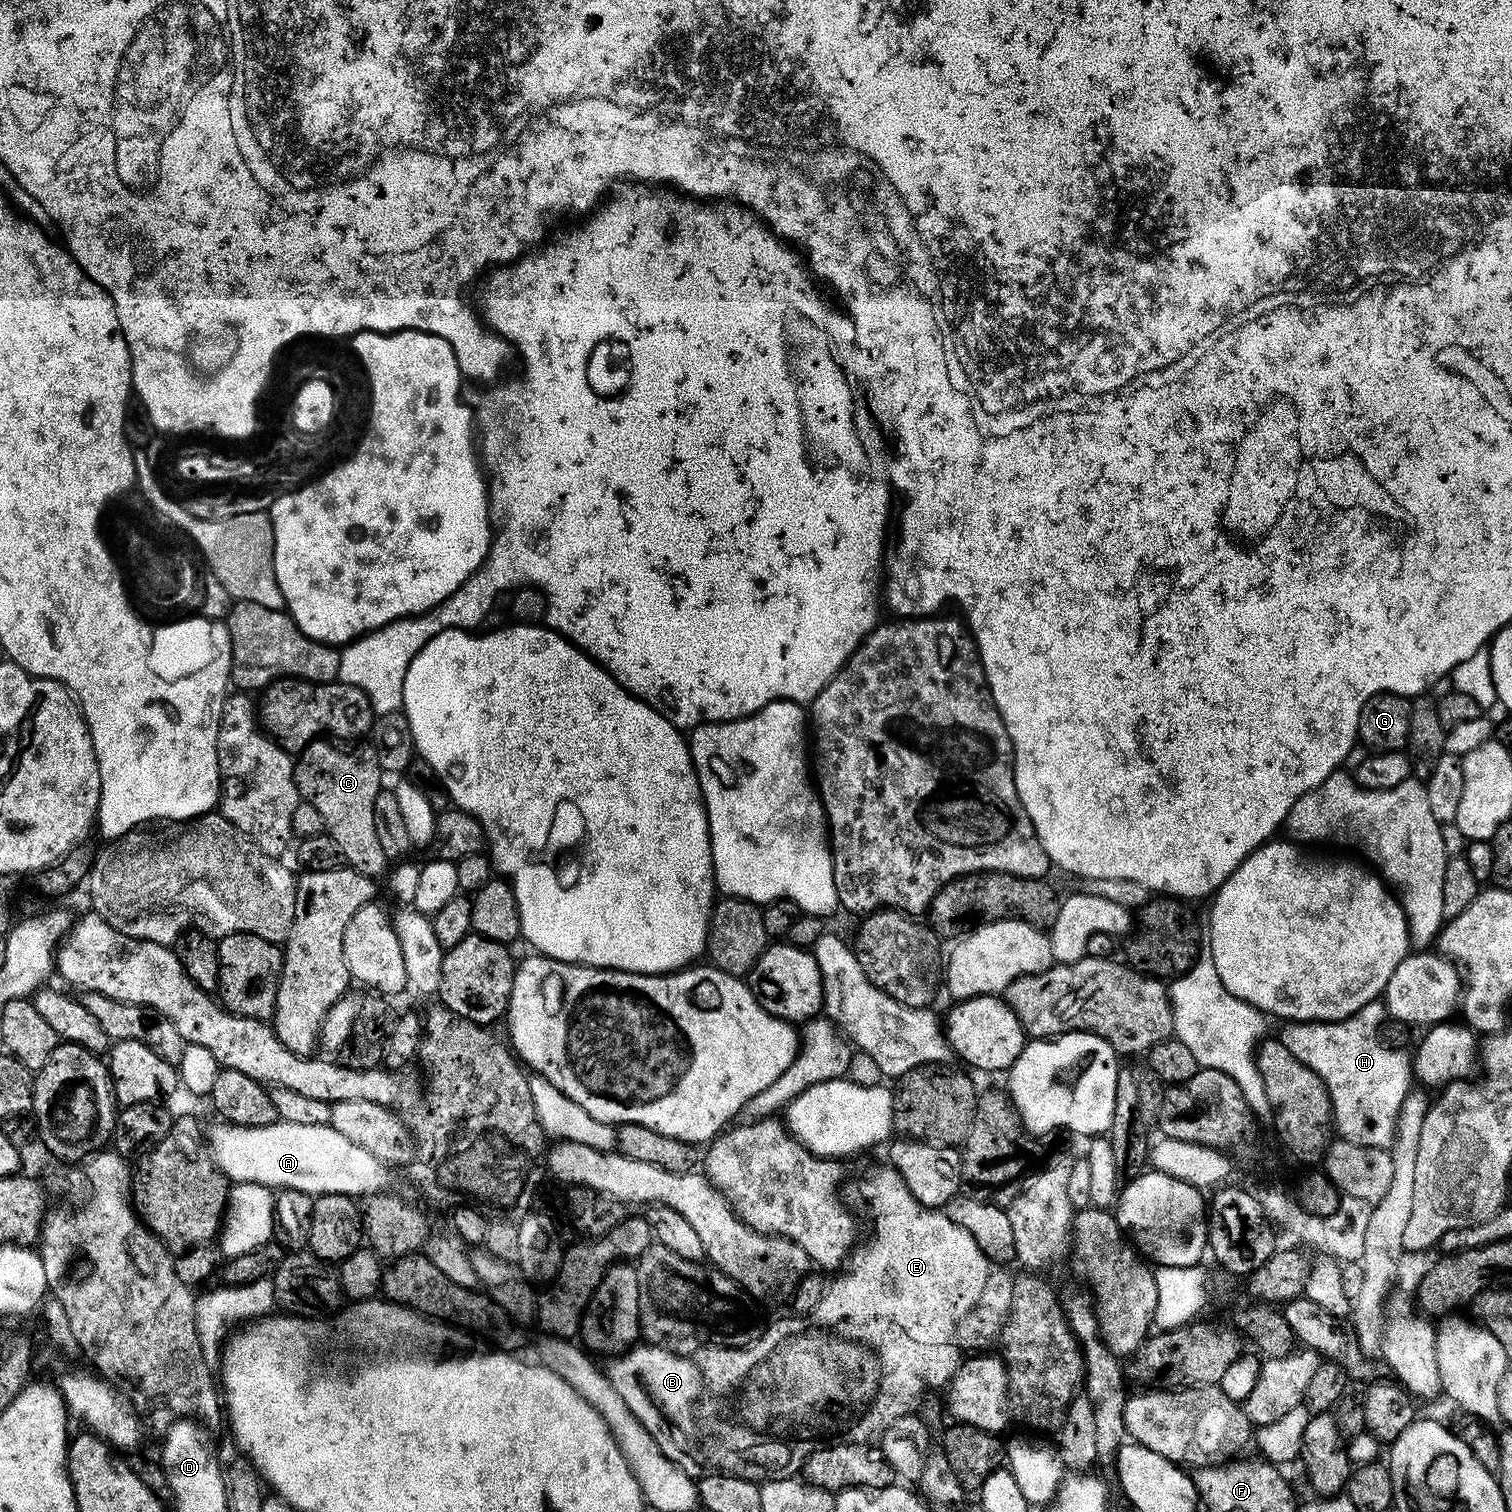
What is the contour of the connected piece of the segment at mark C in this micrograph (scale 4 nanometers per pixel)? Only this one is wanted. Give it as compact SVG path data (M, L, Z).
M328 738L315 740L295 757L292 773L301 800L322 814L324 832L338 846L343 863L363 876L380 878L390 864L374 830L374 798L382 790L382 773L376 749L356 747L360 746L341 746Z

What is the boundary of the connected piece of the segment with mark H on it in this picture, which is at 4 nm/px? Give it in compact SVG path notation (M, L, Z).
M1381 999L1372 1000L1344 1020L1331 1022L1288 1022L1284 1029L1278 1032L1278 1038L1326 1086L1332 1103L1332 1119L1334 1128L1343 1139L1361 1144L1367 1148L1391 1149L1393 1140L1396 1139L1396 1121L1401 1119L1400 1106L1404 1102L1404 1095L1408 1087L1414 1084L1414 1060L1407 1051L1392 1049L1385 1041L1378 1038L1380 1024L1387 1019L1387 1008Z

